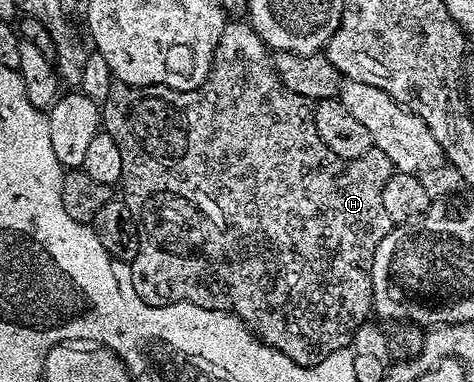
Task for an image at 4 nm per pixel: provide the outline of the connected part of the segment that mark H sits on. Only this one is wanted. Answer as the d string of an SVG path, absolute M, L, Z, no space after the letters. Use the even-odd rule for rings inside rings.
M229 19L225 23L212 55L212 69L202 86L183 92L166 86L134 88L131 84L114 82L102 101L102 124L111 131L114 142L118 142L118 150L122 150L119 187L124 188L122 199L139 225L139 248L130 261L130 279L137 294L147 304L197 304L219 312L231 312L255 326L259 335L273 348L289 356L296 364L305 366L325 360L330 354L351 345L352 333L373 311L372 258L379 243L394 227L390 214L386 214L386 206L382 206L382 190L386 190L386 182L394 169L390 158L375 150L353 160L338 158L338 154L318 138L313 101L302 94L294 94L294 90L281 82L269 49L247 19Z

